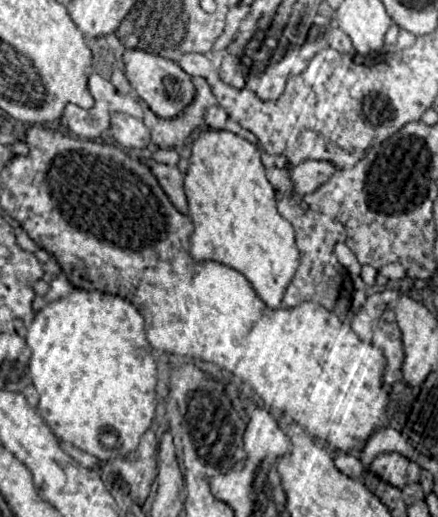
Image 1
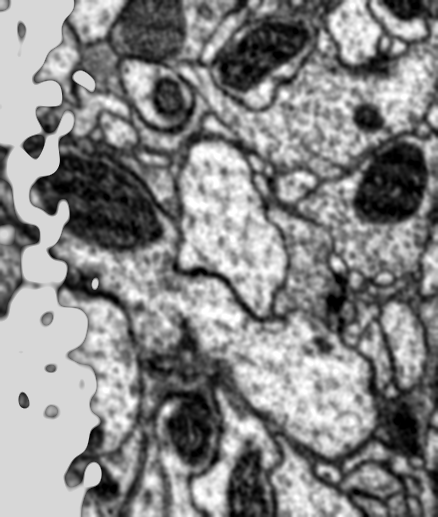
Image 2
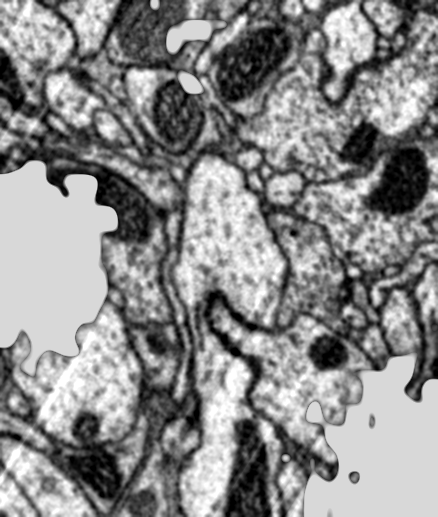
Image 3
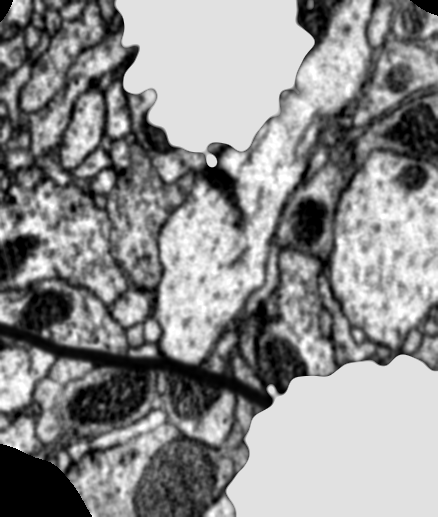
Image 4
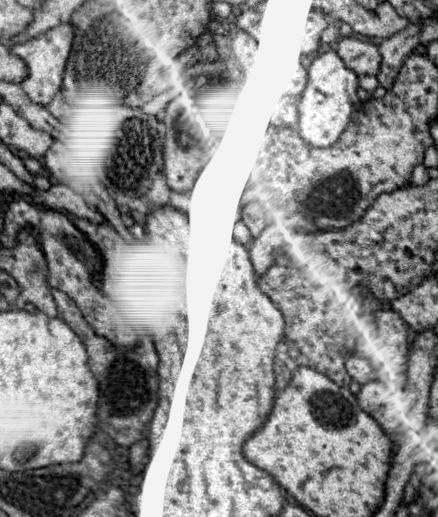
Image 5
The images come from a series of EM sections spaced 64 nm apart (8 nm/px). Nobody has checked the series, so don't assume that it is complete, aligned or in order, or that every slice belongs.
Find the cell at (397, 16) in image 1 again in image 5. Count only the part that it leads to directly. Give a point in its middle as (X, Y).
(363, 59)

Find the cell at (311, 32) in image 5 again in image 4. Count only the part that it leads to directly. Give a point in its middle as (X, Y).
(18, 439)

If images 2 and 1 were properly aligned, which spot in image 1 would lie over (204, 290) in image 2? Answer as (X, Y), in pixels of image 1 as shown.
(216, 286)

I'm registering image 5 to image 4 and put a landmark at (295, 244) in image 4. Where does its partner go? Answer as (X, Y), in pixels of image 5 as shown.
(133, 362)

